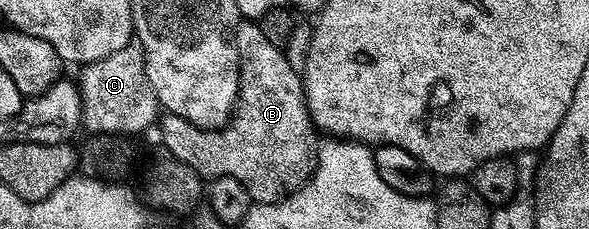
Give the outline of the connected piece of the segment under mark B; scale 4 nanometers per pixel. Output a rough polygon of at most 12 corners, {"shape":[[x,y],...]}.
{"shape":[[253,21],[235,32],[224,127],[162,114],[172,158],[233,177],[253,203],[309,182],[315,128],[302,76]]}

